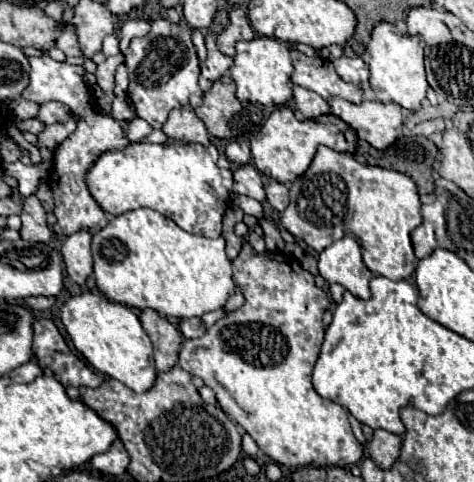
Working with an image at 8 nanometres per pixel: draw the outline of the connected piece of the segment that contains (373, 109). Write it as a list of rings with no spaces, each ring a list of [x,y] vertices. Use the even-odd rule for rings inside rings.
[[[332,97],[330,101],[332,115],[348,123],[358,139],[368,141],[376,149],[390,147],[402,135],[402,107],[398,103],[380,103],[380,101],[362,101],[354,105],[346,99]]]

